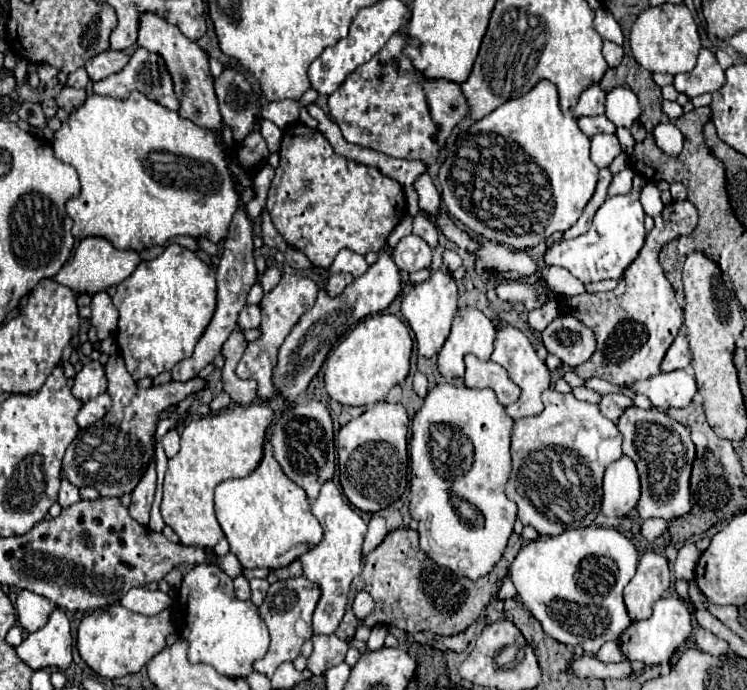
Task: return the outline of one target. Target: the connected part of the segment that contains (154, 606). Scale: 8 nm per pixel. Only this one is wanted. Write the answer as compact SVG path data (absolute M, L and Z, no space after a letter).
M145 587L132 588L120 599L122 607L146 616L156 615L172 604L173 599L166 593L160 590L151 591Z

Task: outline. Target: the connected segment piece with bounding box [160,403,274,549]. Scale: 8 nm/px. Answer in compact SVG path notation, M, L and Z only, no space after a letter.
M250 403L248 407L236 405L218 415L200 417L186 423L180 435L180 453L168 459L164 497L160 505L164 523L174 529L182 545L212 549L224 537L214 515L214 487L226 479L246 477L256 469L262 459L262 445L272 417L274 413L270 407Z

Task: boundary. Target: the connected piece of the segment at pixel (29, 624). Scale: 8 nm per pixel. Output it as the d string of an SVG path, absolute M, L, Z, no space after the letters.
M24 589L24 591L18 593L16 611L18 611L20 625L28 633L34 633L34 631L38 631L40 627L46 625L50 613L54 611L54 605L46 597L40 597L40 595Z

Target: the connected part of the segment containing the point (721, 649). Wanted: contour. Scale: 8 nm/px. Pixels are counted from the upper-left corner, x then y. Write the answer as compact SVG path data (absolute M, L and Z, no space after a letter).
M696 637L696 645L710 655L722 655L722 653L730 651L726 641L722 641L718 637Z

